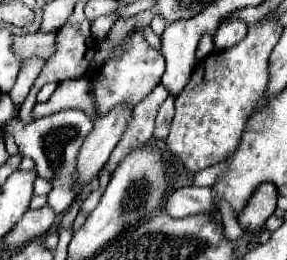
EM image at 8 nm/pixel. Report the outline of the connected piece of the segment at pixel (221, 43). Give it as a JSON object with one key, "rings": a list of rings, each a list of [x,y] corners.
{"rings":[[[231,18],[229,22],[225,22],[217,34],[215,34],[215,50],[225,50],[229,46],[235,46],[237,42],[241,42],[245,38],[248,25],[237,18]]]}

